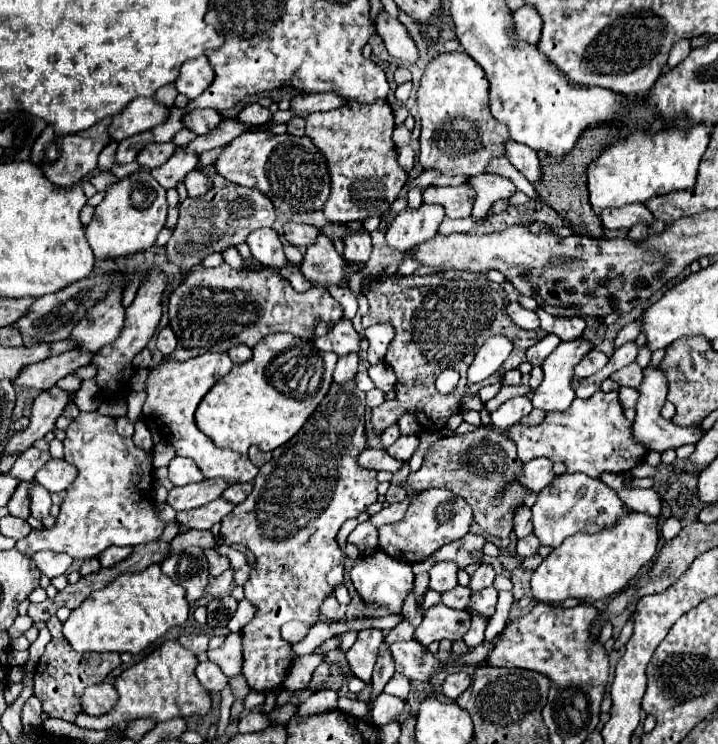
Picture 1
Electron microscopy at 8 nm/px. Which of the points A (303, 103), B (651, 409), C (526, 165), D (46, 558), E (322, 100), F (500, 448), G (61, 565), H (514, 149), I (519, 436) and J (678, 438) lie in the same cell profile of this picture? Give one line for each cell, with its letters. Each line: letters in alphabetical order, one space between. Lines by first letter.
A E
B J
C H
D G
F
I

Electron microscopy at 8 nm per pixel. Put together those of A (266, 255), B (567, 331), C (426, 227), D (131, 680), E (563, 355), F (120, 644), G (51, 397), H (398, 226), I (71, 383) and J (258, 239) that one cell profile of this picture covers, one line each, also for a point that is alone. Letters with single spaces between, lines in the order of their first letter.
A J
B
C H
D
E
F
G
I

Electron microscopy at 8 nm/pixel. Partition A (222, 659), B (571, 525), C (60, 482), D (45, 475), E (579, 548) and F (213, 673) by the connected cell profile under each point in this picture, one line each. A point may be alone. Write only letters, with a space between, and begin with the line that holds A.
A
B
C D
E
F

